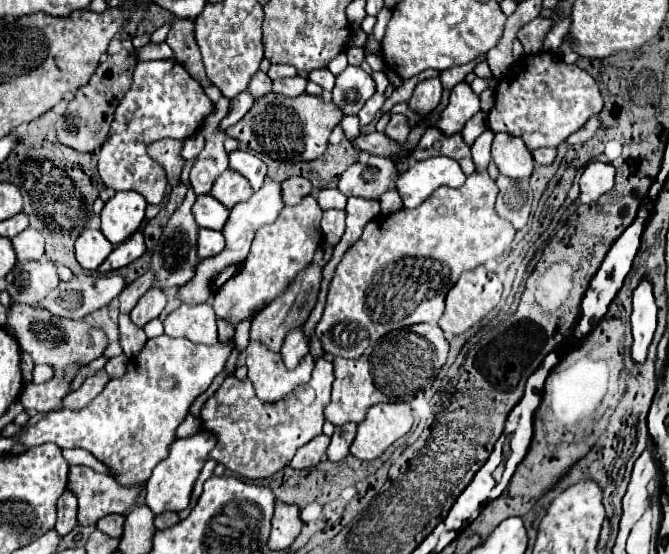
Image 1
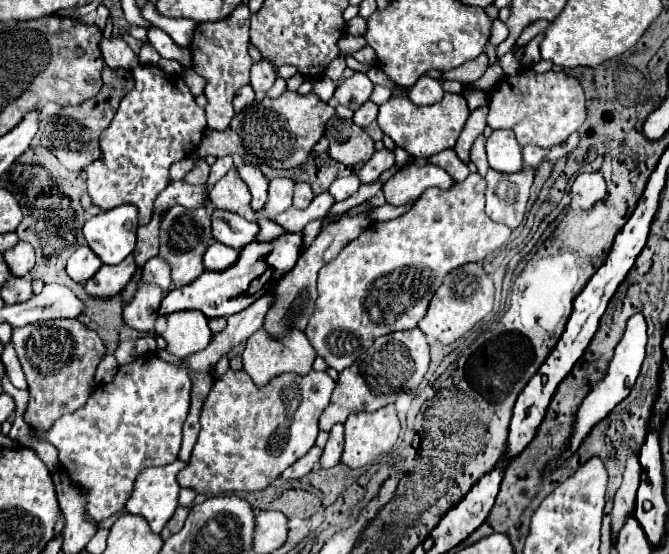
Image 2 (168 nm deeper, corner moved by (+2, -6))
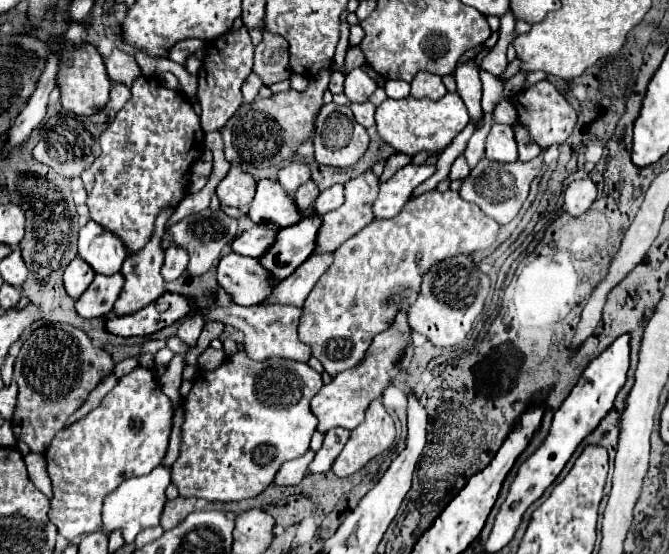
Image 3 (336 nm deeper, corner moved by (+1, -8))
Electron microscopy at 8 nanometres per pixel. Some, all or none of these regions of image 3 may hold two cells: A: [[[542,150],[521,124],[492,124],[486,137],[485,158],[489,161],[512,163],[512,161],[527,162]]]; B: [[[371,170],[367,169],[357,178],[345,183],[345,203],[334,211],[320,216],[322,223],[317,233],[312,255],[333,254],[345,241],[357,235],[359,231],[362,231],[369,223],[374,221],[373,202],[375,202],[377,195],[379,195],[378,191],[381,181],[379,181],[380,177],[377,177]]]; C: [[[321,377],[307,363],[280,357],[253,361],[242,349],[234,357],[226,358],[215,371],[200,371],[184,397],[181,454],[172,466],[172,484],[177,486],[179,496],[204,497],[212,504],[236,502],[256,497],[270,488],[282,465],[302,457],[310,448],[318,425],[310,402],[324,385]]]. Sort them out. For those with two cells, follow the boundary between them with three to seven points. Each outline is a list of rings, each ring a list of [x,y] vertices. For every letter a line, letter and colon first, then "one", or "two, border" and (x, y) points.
A: two, border (513, 126), (515, 143), (518, 159)
B: one
C: one

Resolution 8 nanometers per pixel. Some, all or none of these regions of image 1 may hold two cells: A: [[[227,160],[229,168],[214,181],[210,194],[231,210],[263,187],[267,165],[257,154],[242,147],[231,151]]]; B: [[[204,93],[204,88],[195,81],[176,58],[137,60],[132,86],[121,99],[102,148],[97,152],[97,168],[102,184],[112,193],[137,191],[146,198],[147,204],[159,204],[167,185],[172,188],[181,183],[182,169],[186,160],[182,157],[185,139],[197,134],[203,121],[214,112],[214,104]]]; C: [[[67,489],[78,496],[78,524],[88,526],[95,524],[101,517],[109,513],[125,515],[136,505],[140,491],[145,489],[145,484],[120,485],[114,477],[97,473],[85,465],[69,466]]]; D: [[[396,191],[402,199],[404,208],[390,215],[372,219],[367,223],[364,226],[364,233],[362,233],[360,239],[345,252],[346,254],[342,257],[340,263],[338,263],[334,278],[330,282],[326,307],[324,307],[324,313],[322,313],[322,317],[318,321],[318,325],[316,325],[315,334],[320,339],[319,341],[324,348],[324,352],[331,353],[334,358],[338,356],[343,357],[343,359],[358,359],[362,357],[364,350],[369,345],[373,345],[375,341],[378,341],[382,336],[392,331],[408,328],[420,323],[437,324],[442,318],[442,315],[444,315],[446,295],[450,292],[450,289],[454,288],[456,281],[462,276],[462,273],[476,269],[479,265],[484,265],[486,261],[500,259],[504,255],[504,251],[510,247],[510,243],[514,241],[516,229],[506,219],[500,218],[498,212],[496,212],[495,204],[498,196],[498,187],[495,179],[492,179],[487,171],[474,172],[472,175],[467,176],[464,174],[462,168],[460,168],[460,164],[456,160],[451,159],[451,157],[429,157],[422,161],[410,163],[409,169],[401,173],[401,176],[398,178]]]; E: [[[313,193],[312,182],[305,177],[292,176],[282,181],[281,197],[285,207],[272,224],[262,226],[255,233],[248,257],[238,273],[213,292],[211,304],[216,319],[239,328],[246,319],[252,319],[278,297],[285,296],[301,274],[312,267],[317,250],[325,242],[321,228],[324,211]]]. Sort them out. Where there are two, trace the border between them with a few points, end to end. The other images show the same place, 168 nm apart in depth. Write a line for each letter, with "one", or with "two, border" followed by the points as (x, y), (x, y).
A: two, border (228, 168), (239, 172), (249, 182), (253, 191)
B: two, border (184, 140), (164, 137), (150, 142), (146, 147), (148, 157), (160, 165), (169, 184)
C: one
D: two, border (467, 176), (461, 185), (456, 187), (443, 185), (436, 188), (417, 206), (404, 208)
E: two, border (312, 193), (307, 193), (293, 205), (285, 206)

